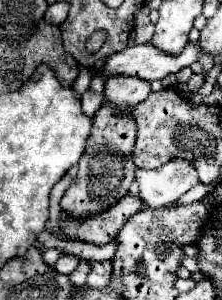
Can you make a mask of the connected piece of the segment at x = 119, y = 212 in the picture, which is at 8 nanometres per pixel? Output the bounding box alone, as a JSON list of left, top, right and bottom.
[61,195,143,245]

